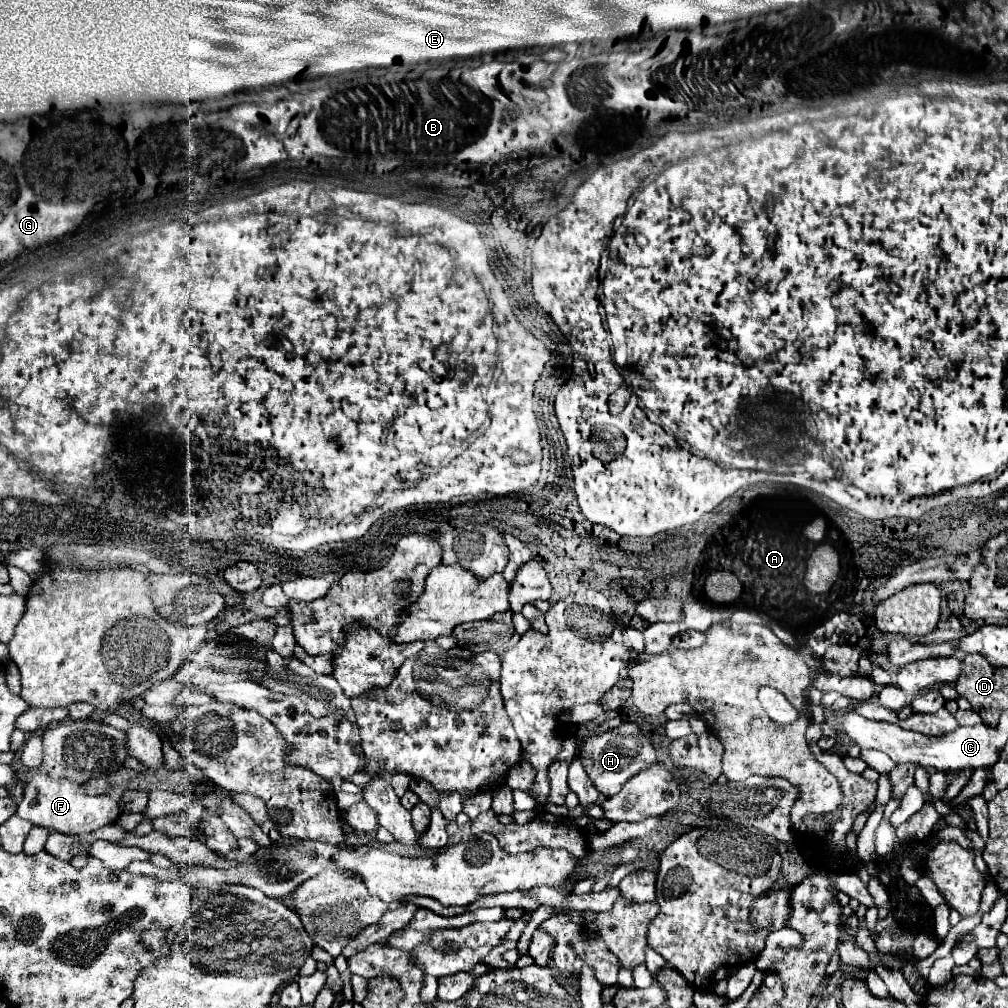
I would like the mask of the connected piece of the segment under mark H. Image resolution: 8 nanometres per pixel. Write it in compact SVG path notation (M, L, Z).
M624 722L612 730L600 732L600 734L592 734L592 736L584 736L582 740L578 740L580 748L578 748L578 760L582 762L586 774L590 776L594 788L610 798L614 794L620 792L620 788L628 782L628 778L632 778L634 774L638 774L640 770L646 770L648 766L652 766L656 762L656 754L654 754L654 744L650 738L642 736L640 728L636 722Z

